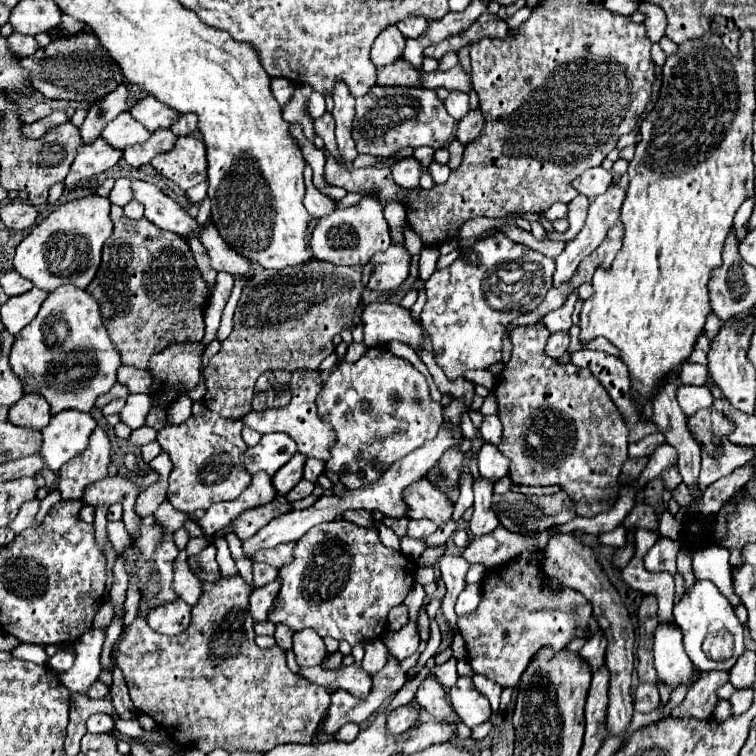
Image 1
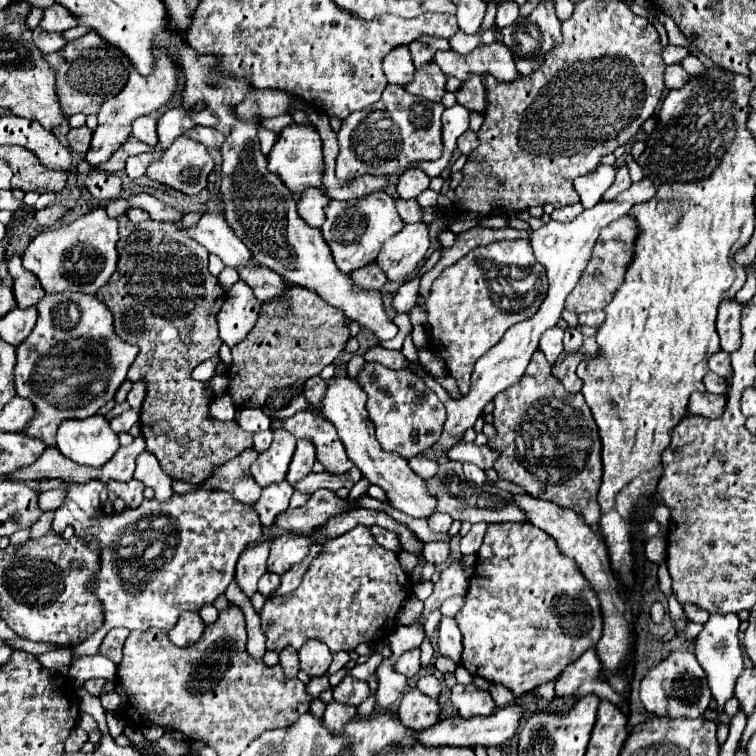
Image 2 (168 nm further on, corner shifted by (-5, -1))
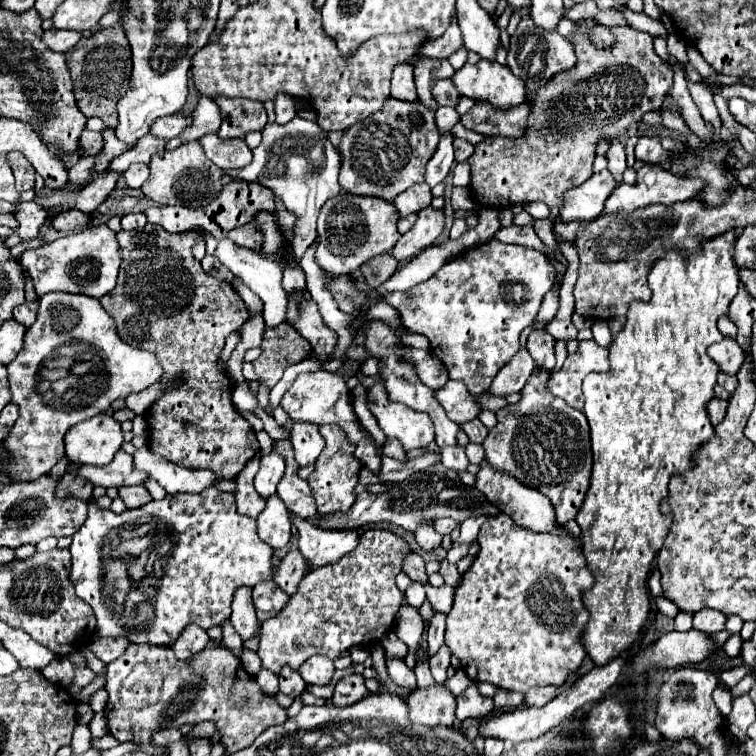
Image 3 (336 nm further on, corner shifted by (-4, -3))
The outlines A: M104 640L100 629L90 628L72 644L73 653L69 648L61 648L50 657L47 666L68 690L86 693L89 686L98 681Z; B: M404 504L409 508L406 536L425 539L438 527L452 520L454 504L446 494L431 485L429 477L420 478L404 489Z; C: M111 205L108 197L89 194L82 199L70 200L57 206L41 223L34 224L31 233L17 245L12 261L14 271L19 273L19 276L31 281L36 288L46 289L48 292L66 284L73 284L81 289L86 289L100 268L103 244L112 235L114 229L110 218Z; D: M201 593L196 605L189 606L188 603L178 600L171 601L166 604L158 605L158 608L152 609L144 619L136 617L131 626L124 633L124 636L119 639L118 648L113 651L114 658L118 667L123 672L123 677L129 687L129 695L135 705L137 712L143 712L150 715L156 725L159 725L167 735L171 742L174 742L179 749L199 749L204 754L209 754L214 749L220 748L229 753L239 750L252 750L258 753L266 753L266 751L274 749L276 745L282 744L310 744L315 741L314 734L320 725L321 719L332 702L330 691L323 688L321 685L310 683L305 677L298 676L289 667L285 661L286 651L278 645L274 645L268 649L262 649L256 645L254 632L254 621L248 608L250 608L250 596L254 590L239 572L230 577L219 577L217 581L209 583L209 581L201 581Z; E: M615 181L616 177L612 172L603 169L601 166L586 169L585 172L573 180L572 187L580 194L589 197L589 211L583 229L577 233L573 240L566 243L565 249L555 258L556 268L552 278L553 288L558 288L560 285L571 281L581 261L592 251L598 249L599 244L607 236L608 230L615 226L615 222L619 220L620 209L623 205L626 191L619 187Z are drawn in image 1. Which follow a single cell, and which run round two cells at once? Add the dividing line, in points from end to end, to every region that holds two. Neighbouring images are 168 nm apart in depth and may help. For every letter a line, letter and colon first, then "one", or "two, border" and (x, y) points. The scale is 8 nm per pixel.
A: two, border (73, 653), (74, 661), (66, 670), (50, 668)
B: two, border (409, 518), (428, 518), (437, 527)
C: one
D: two, border (191, 606), (190, 621), (177, 634), (170, 635), (153, 630), (147, 624), (146, 618)
E: two, border (614, 183), (600, 194), (589, 199)

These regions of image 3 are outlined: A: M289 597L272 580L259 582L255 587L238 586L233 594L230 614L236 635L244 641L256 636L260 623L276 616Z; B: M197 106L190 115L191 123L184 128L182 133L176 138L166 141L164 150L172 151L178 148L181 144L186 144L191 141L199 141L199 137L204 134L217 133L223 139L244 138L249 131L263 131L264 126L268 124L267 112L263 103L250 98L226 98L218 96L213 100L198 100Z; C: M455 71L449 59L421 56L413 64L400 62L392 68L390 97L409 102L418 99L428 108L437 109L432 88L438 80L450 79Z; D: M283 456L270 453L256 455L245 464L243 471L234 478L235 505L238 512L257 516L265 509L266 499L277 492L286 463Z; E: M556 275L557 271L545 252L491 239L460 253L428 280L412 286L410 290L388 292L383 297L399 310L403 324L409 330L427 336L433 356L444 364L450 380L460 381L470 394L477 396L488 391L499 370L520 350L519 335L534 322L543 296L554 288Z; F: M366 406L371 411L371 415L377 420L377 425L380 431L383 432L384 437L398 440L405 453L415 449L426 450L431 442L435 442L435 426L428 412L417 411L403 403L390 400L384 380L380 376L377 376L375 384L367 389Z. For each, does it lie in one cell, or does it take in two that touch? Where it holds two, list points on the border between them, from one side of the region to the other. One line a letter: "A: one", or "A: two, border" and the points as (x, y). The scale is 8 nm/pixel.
A: two, border (252, 587), (251, 599), (255, 615), (260, 622)
B: two, border (215, 99), (214, 101), (218, 105), (220, 114), (217, 132)
C: two, border (412, 64), (413, 83), (418, 98)
D: two, border (260, 455), (259, 467), (255, 472), (253, 486), (256, 491), (266, 498)
E: one
F: one

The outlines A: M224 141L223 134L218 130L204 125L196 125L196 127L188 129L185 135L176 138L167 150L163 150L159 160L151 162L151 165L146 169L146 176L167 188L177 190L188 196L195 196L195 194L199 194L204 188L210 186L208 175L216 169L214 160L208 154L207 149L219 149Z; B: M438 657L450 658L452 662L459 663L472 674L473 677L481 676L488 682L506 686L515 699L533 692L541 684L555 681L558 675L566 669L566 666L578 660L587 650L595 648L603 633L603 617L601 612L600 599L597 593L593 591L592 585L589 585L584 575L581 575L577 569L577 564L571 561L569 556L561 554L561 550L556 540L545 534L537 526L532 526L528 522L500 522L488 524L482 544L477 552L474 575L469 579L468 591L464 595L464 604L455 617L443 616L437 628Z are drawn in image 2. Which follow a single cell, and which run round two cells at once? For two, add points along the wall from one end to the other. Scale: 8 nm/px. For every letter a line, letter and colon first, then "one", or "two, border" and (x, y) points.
A: two, border (184, 135), (199, 141), (207, 148)
B: two, border (455, 617), (454, 621), (461, 637), (461, 662)

